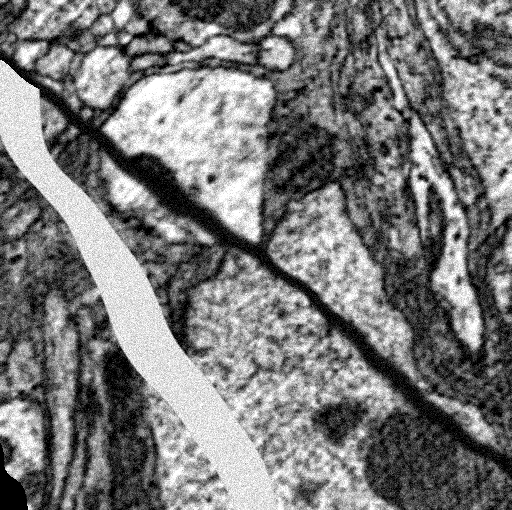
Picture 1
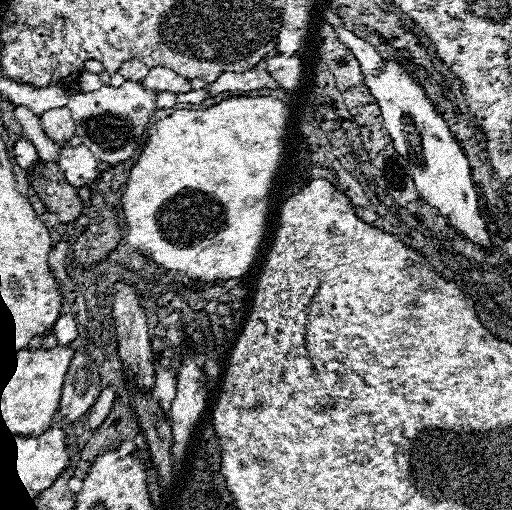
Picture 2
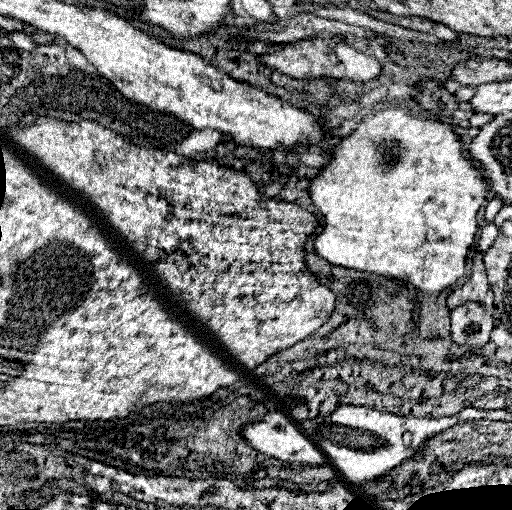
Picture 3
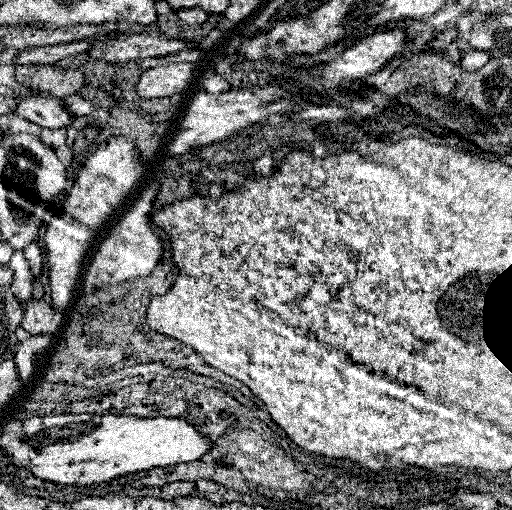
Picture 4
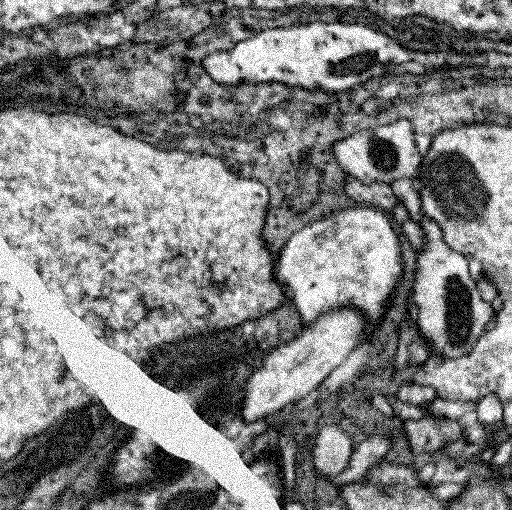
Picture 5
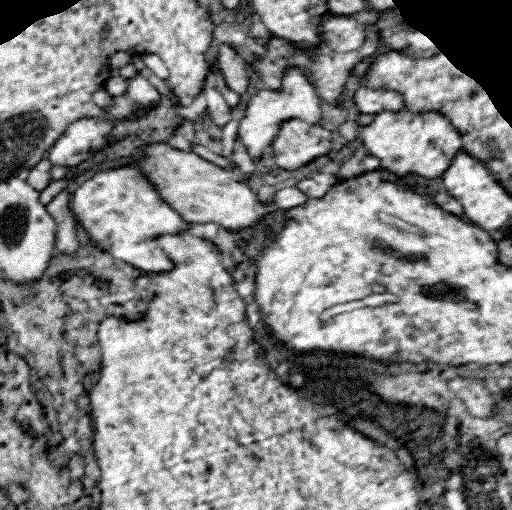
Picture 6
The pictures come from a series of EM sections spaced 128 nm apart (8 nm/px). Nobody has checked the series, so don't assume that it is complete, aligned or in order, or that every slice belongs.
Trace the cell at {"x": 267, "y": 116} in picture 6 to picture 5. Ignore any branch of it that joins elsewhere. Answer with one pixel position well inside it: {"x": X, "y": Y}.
{"x": 368, "y": 453}

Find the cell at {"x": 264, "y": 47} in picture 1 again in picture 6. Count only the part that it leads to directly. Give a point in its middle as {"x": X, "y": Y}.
{"x": 19, "y": 231}

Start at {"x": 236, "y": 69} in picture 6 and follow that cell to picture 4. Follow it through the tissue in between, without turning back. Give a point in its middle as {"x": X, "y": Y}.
{"x": 58, "y": 81}

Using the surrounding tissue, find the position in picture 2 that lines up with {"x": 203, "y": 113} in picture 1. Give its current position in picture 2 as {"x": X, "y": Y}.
{"x": 227, "y": 138}

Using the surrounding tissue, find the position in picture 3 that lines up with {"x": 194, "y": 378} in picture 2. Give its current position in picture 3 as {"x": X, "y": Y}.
{"x": 221, "y": 107}

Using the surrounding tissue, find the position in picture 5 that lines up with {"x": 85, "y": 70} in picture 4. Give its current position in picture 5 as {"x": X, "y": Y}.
{"x": 395, "y": 456}

